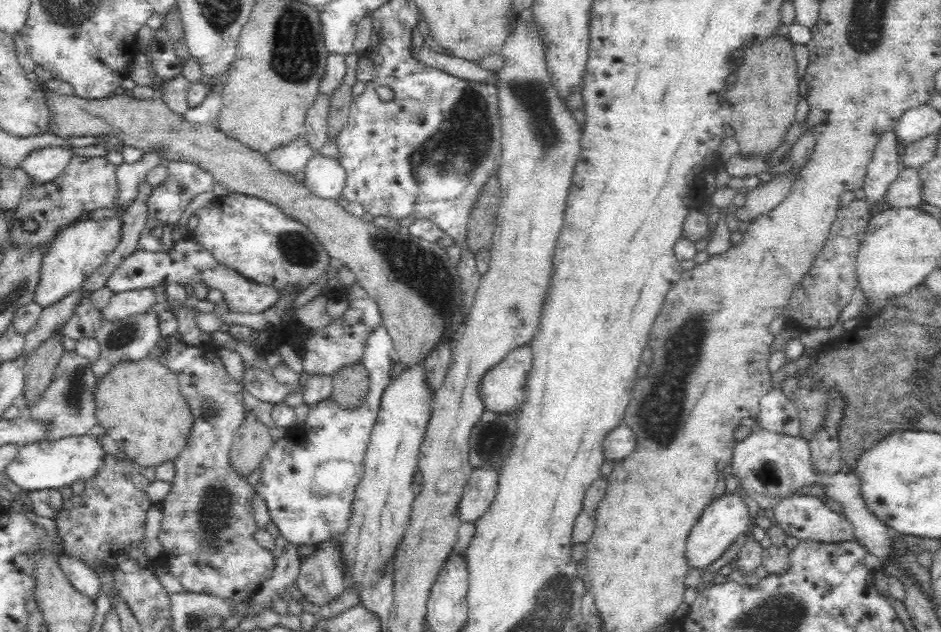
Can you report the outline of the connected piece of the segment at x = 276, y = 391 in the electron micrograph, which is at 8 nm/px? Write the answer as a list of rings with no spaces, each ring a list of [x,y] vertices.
[[[245,367],[243,377],[241,378],[242,386],[251,395],[272,402],[272,404],[282,404],[290,396],[301,397],[302,394],[290,394],[290,392],[304,392],[305,386],[296,382],[294,384],[279,383],[275,377],[258,367]]]

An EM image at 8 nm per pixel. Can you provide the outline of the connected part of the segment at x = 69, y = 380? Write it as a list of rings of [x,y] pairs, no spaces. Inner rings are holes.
[[[75,351],[66,352],[56,365],[52,382],[48,388],[33,399],[29,405],[22,406],[25,416],[43,428],[38,441],[60,441],[66,437],[79,437],[86,434],[97,423],[95,392],[97,378],[92,363]]]

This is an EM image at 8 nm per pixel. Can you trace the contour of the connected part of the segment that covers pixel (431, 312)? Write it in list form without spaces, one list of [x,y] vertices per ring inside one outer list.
[[[120,90],[119,92],[116,92],[110,97],[104,99],[78,98],[74,95],[59,96],[59,94],[46,91],[45,94],[47,96],[46,101],[47,108],[49,111],[48,134],[54,134],[55,136],[58,136],[62,139],[70,137],[92,136],[109,140],[110,138],[116,136],[116,138],[120,138],[120,142],[123,142],[125,146],[137,148],[138,150],[141,150],[143,154],[158,154],[166,162],[182,161],[192,163],[198,168],[202,168],[202,170],[210,173],[210,175],[214,177],[215,182],[221,184],[225,189],[228,190],[228,192],[230,191],[232,193],[247,194],[248,196],[264,199],[266,202],[272,203],[277,208],[280,208],[287,216],[290,216],[291,218],[294,218],[297,222],[304,224],[304,226],[306,226],[308,229],[310,229],[310,231],[312,231],[312,233],[314,233],[316,239],[318,239],[318,241],[320,241],[320,243],[324,245],[326,253],[328,253],[328,256],[332,258],[333,262],[335,262],[337,265],[348,267],[354,273],[355,280],[357,281],[357,283],[378,303],[378,306],[380,307],[380,314],[383,320],[382,323],[385,325],[387,331],[392,337],[394,348],[396,349],[396,353],[399,355],[399,362],[400,365],[402,365],[402,370],[410,371],[422,367],[424,362],[426,362],[428,358],[431,357],[431,354],[434,353],[440,345],[443,345],[444,341],[446,341],[446,343],[450,343],[460,340],[461,334],[463,333],[463,330],[465,328],[464,320],[466,320],[465,310],[463,310],[463,306],[461,306],[462,289],[460,288],[460,285],[462,279],[458,274],[457,265],[450,261],[448,253],[446,253],[446,251],[437,244],[428,242],[423,238],[412,236],[409,233],[409,228],[404,228],[404,226],[397,226],[396,228],[390,230],[382,230],[382,228],[376,228],[374,224],[366,221],[362,217],[356,217],[346,212],[342,206],[338,206],[338,204],[336,204],[336,201],[324,200],[320,197],[316,197],[310,194],[308,192],[308,189],[304,188],[304,183],[302,180],[296,179],[293,174],[276,170],[273,167],[273,164],[268,161],[268,159],[266,159],[266,155],[262,155],[256,150],[251,150],[250,148],[244,146],[244,144],[241,144],[238,140],[229,138],[226,134],[224,134],[224,132],[221,132],[220,129],[216,128],[211,124],[204,125],[188,122],[188,120],[184,119],[184,116],[176,114],[172,110],[170,110],[170,108],[166,105],[166,103],[164,103],[164,100],[159,94],[156,94],[156,96],[154,96],[153,98],[146,99],[136,99],[136,96],[134,94],[123,90]]]

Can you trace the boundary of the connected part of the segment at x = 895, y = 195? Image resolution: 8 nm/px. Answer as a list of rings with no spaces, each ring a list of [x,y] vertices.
[[[915,168],[900,169],[896,180],[888,186],[884,198],[878,204],[880,209],[918,207],[920,203],[920,181],[917,180]]]

